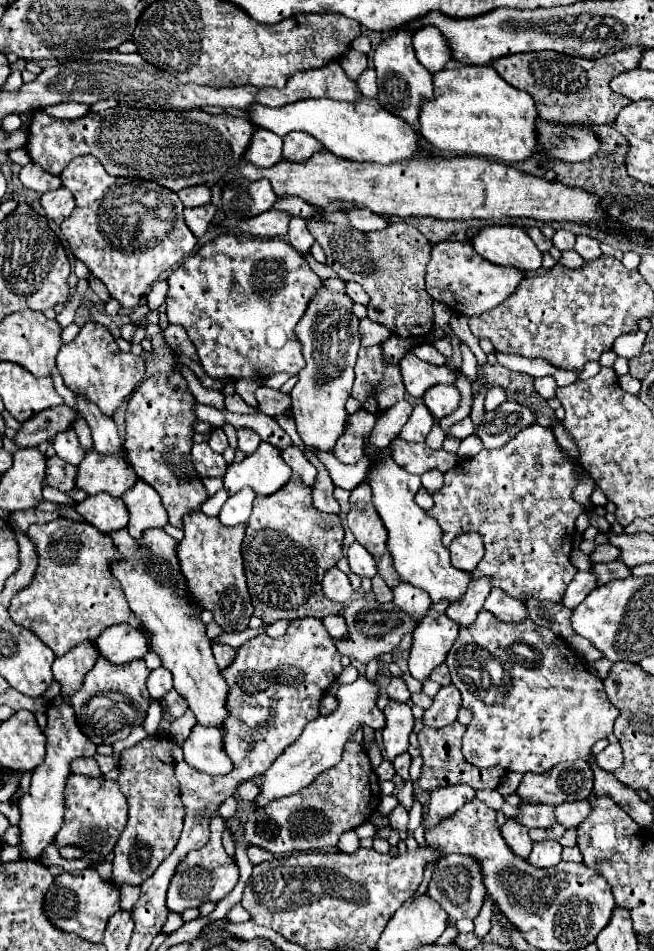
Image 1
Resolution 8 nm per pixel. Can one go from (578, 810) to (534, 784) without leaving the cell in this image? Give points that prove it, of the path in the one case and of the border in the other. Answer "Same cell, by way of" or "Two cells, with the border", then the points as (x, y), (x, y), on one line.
Two cells, with the border (554, 806), (559, 806), (563, 803), (572, 803), (573, 801), (588, 800)

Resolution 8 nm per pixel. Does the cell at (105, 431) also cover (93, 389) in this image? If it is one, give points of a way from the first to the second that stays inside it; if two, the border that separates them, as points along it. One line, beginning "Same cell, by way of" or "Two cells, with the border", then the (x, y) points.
Two cells, with the border (76, 396), (85, 397), (85, 399), (97, 405), (107, 417), (113, 418)

